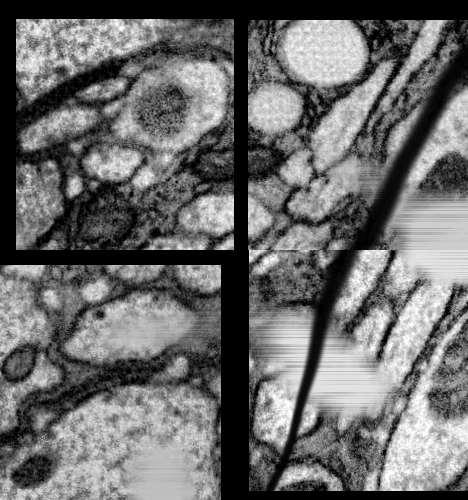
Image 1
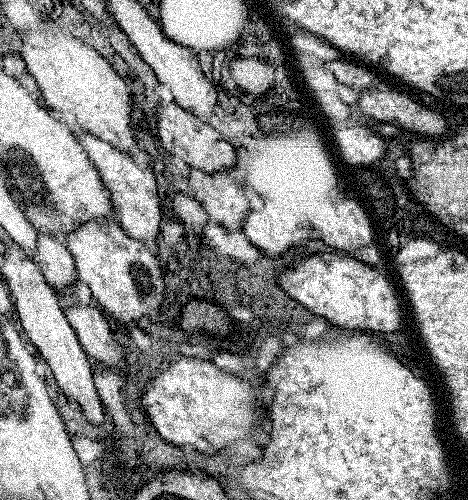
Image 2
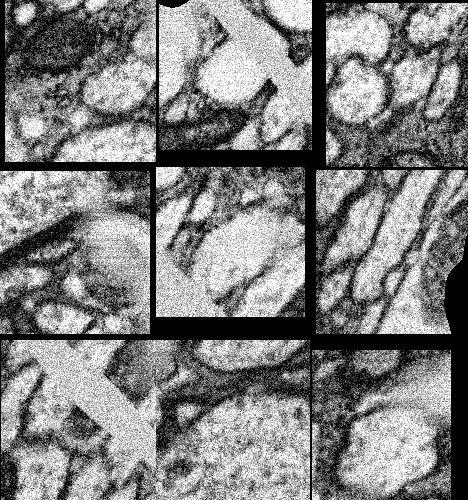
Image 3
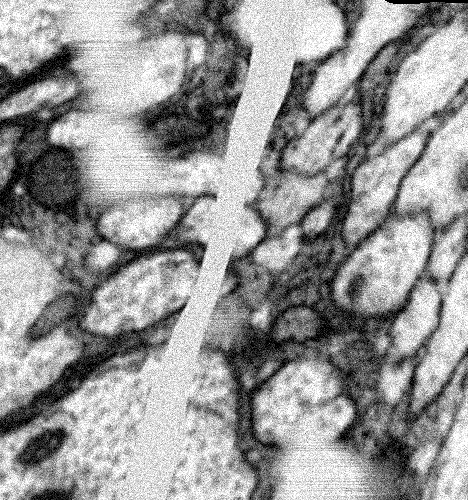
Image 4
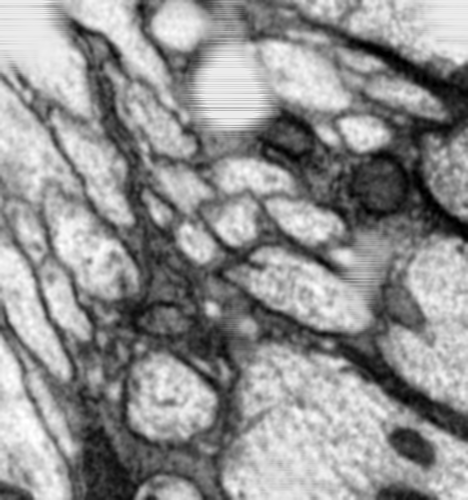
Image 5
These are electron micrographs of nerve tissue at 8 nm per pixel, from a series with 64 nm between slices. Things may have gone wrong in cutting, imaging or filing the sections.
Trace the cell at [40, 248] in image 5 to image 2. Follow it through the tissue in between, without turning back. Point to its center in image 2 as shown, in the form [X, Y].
[56, 264]

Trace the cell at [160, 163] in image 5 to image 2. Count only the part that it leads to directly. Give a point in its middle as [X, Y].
[226, 202]

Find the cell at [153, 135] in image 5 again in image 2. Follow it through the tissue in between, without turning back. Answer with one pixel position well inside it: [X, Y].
[200, 146]

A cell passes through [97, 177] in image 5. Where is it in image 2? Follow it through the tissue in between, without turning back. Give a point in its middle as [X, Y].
[134, 193]

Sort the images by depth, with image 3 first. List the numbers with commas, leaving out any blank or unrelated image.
3, 1, 2, 4, 5

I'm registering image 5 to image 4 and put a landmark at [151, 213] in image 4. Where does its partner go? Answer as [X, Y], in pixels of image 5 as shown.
[301, 217]

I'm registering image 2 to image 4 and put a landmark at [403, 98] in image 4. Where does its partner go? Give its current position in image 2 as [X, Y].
[96, 87]

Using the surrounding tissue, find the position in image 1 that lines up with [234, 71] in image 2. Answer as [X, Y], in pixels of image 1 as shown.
[291, 108]

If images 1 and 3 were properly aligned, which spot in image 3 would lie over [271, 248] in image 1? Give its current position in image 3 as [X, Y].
[398, 65]

